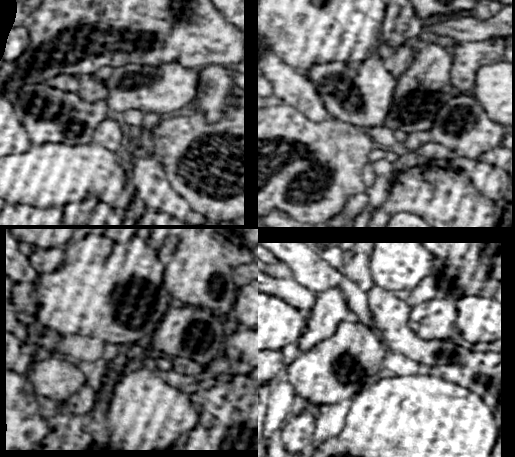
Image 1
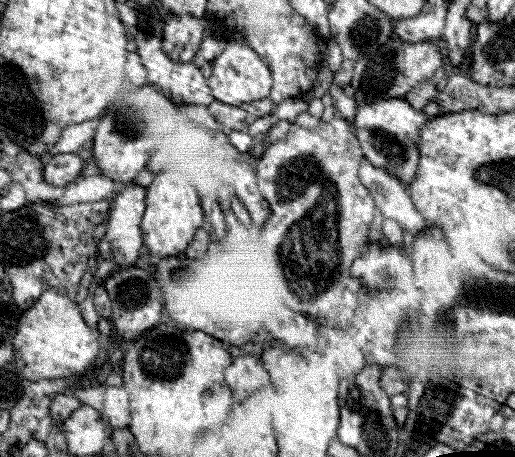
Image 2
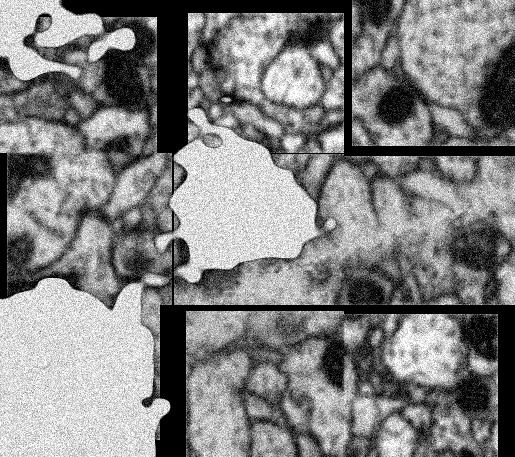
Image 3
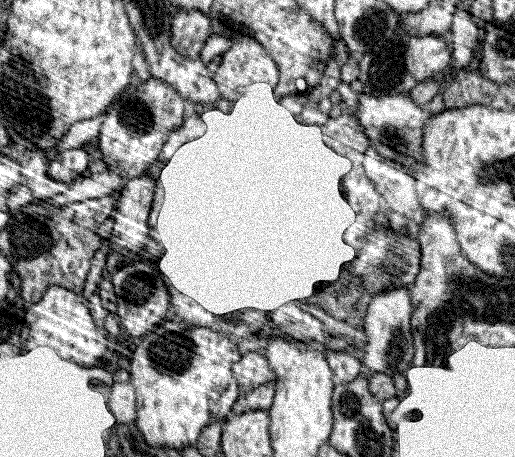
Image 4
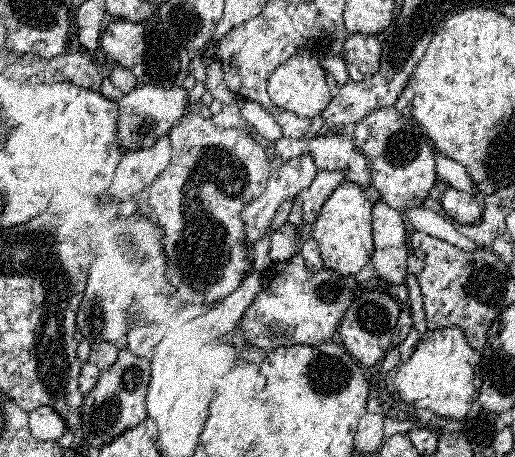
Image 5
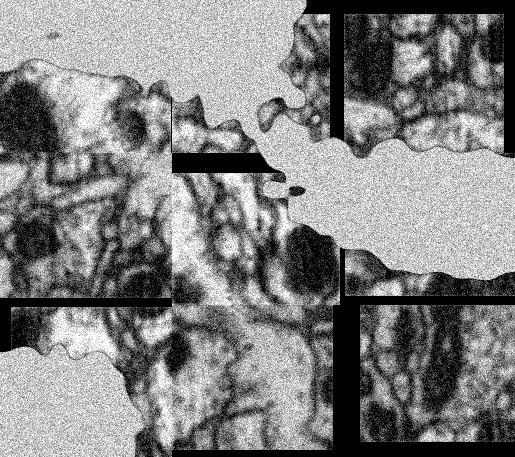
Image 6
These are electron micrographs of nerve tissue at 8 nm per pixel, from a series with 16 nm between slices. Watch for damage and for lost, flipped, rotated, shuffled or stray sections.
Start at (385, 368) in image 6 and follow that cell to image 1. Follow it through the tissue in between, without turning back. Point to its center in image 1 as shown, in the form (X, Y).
(91, 89)

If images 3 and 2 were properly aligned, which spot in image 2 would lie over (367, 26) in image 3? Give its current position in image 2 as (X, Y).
(157, 42)

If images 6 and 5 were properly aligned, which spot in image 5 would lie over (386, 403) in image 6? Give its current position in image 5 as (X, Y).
(101, 395)

